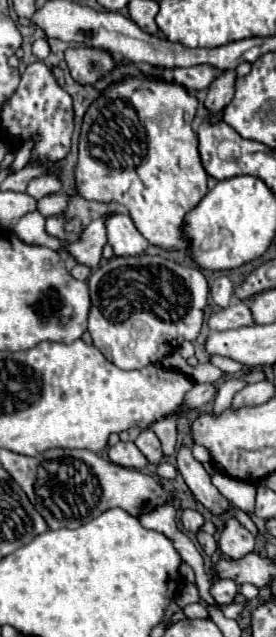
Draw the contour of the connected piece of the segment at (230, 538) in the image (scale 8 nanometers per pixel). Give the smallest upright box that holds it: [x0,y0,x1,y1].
[220,516,254,560]

